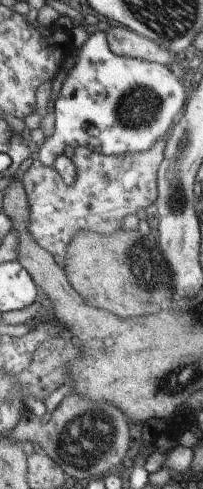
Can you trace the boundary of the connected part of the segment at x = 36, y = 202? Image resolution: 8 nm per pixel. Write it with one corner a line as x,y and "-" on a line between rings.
160,138
146,152
126,154
126,156
108,156
90,148
78,146
72,151
72,159
78,168
74,186
68,186
64,182
55,166
44,166
42,162
34,161
23,177
23,183
30,195
29,226
26,230
32,238
36,238
36,242
41,248
51,251
55,255
56,262
60,263
62,270
66,270
68,246
80,234
80,230
96,232
96,234
104,234
104,236
116,234
118,230
122,230
125,216
130,214
136,216
136,212
140,212
144,208
146,208
144,211
151,213
154,211
156,202
159,200
159,172
162,162
164,162
166,149
167,140
164,138

